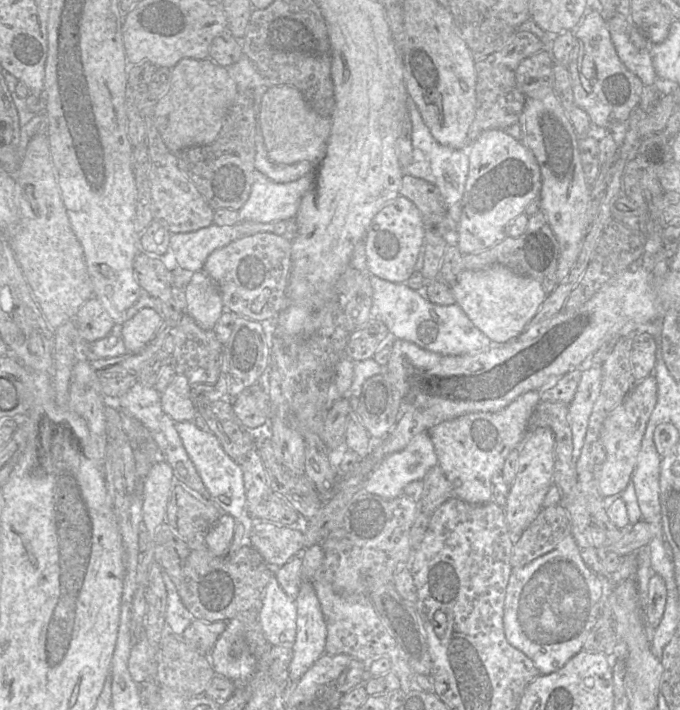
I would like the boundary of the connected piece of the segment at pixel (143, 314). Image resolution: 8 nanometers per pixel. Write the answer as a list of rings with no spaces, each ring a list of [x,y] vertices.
[[[143,308],[131,319],[125,320],[122,326],[122,338],[128,353],[143,350],[155,336],[162,317],[153,309]]]

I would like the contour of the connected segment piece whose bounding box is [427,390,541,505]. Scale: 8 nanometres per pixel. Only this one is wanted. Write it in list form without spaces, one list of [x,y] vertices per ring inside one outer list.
[[[528,391],[498,412],[466,414],[442,421],[427,431],[438,465],[451,484],[454,496],[471,505],[492,501],[492,478],[502,472],[507,455],[527,434],[530,417],[540,401],[539,391]]]

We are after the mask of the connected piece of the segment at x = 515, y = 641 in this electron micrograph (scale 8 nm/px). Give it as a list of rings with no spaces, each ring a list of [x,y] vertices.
[[[570,534],[552,551],[522,567],[512,568],[504,606],[506,639],[532,660],[541,675],[557,672],[584,650],[584,644],[601,616],[601,605],[605,597],[605,582],[584,563],[575,539]]]

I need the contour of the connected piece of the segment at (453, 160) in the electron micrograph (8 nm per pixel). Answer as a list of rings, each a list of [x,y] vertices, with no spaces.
[[[409,95],[407,100],[407,109],[412,123],[413,157],[410,165],[403,167],[404,175],[409,174],[414,177],[424,179],[438,188],[445,203],[446,217],[449,220],[449,228],[451,233],[455,233],[460,219],[461,201],[468,175],[469,157],[467,149],[453,149],[438,143],[423,122],[416,104]]]

